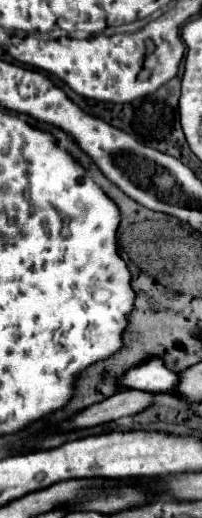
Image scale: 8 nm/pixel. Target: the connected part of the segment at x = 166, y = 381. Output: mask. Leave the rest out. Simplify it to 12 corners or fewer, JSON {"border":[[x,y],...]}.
{"border":[[159,358],[127,370],[117,382],[155,394],[175,394],[179,376]]}

